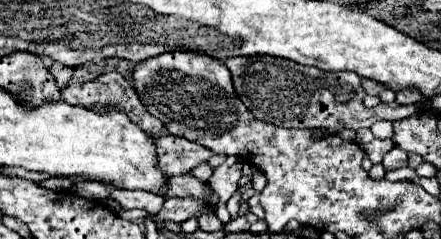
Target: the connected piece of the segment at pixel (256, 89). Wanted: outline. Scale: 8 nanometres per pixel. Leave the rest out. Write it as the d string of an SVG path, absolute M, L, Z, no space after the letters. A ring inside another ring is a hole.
M235 56L227 58L225 66L233 74L233 86L247 110L263 122L283 126L283 128L323 128L327 132L339 132L343 128L359 130L371 128L377 120L401 120L409 118L425 104L399 106L397 102L379 104L367 108L363 104L365 92L361 88L361 78L353 72L325 72L313 66L303 66L293 60L277 56Z

